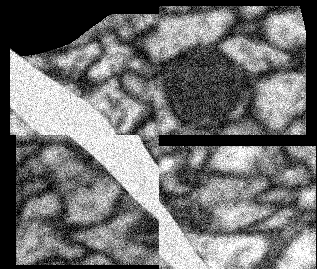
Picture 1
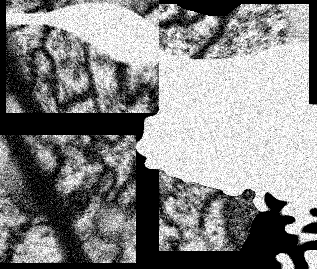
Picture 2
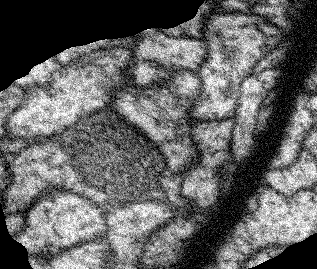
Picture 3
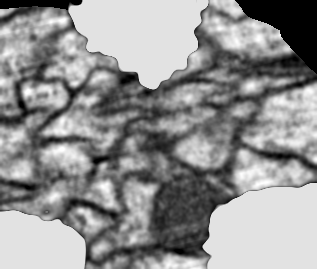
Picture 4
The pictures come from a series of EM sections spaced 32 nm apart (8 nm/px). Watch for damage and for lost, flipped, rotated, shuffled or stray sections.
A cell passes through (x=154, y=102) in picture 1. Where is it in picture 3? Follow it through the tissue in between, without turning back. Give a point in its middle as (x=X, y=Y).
(x=151, y=114)

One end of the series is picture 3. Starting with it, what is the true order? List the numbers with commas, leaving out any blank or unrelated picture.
3, 2, 4, 1

